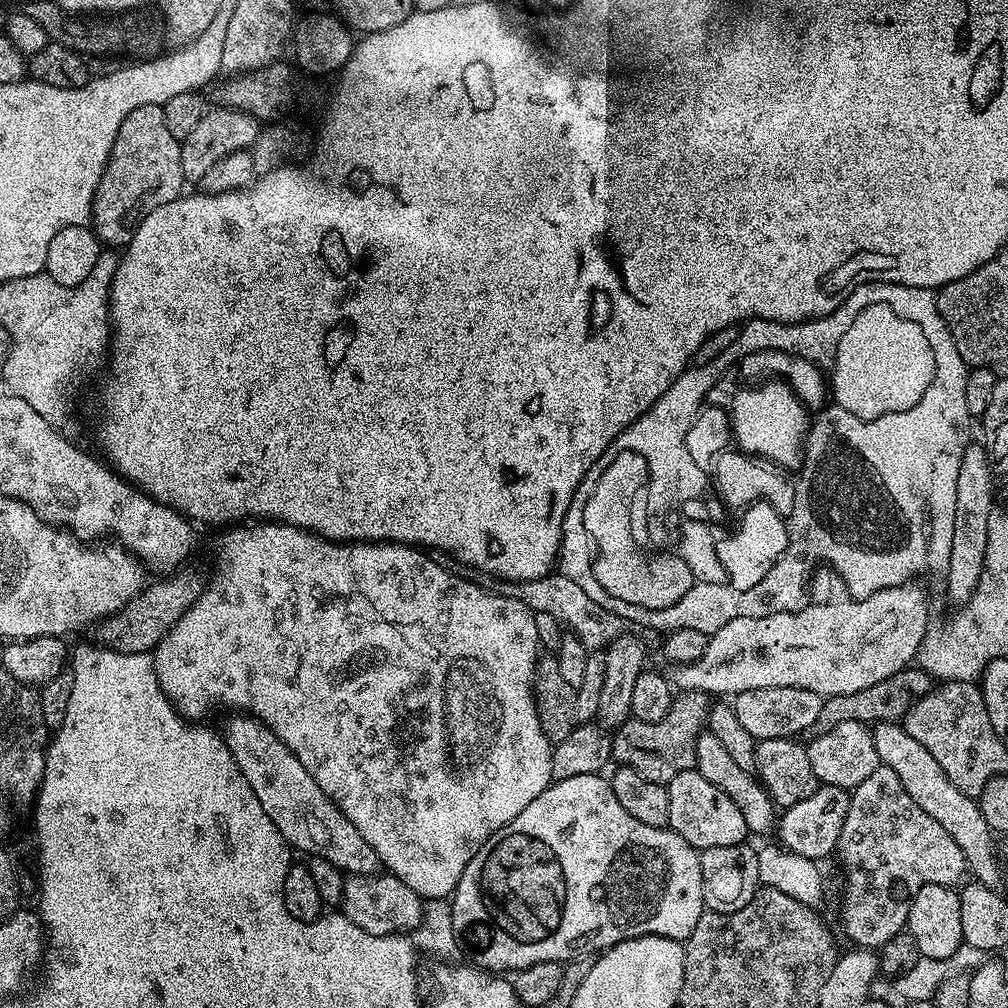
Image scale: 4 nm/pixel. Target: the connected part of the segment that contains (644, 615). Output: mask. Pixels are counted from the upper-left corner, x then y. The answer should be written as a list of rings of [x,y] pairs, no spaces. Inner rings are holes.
[[[780,568],[770,574],[762,586],[754,588],[752,592],[740,594],[737,592],[729,592],[720,586],[714,586],[714,581],[702,582],[696,580],[691,590],[686,590],[684,594],[680,594],[675,602],[670,602],[670,606],[662,606],[661,608],[643,608],[637,610],[636,606],[629,606],[628,602],[616,602],[610,600],[606,596],[598,601],[598,606],[610,608],[622,618],[626,618],[633,625],[645,624],[648,628],[664,628],[663,630],[671,630],[674,628],[693,628],[694,630],[702,630],[706,633],[717,632],[722,630],[722,626],[726,626],[726,622],[730,622],[734,618],[758,618],[766,614],[778,614],[779,612],[796,612],[800,608],[805,607],[809,603],[810,594],[800,594],[798,596],[798,588],[794,588],[794,592],[780,592],[780,586],[772,586],[772,584],[780,584]]]

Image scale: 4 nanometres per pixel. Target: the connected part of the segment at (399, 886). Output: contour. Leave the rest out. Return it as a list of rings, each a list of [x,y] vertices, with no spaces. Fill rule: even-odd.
[[[391,874],[349,875],[344,881],[339,907],[342,909],[342,915],[350,918],[350,922],[354,922],[354,926],[366,930],[366,934],[375,936],[411,933],[419,928],[425,910],[421,896]]]

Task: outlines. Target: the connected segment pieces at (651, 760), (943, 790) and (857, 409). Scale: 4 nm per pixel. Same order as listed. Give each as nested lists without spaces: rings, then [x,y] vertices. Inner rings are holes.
[[[680,692],[670,712],[658,722],[642,722],[631,718],[611,733],[612,760],[617,765],[633,768],[650,778],[650,782],[668,785],[674,774],[696,767],[696,743],[708,722],[710,697],[706,692]]]
[[[893,722],[891,724],[877,724],[872,728],[874,738],[874,750],[878,754],[881,765],[894,774],[898,774],[898,782],[906,786],[906,794],[958,842],[958,850],[964,855],[965,869],[970,873],[971,879],[977,884],[984,884],[987,888],[999,889],[1000,885],[1000,860],[996,857],[996,846],[992,842],[994,833],[990,826],[986,826],[986,818],[982,818],[982,810],[979,803],[973,797],[967,796],[938,766],[934,754],[918,742],[918,738],[910,738],[906,734],[903,723]]]
[[[868,308],[868,312],[864,312],[856,324],[852,324],[852,332],[844,336],[844,344],[840,344],[836,388],[842,402],[846,402],[848,408],[859,416],[880,416],[880,412],[888,412],[888,408],[908,408],[908,404],[912,404],[912,400],[924,392],[928,376],[932,376],[932,352],[928,352],[928,344],[924,344],[920,328],[916,328],[916,324],[904,324],[904,320],[896,320],[888,308]]]

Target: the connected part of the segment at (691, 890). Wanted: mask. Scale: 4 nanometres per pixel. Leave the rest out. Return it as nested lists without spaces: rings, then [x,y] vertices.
[[[578,774],[578,778],[566,778],[549,784],[542,794],[538,794],[538,798],[534,798],[534,802],[530,802],[530,806],[526,806],[522,814],[518,814],[518,818],[493,832],[462,870],[461,880],[450,897],[450,907],[457,945],[463,951],[464,948],[468,951],[467,959],[475,967],[497,974],[511,974],[518,968],[534,966],[534,962],[567,962],[578,956],[599,954],[624,940],[632,940],[635,936],[665,936],[683,942],[694,930],[694,926],[698,926],[698,918],[702,918],[706,911],[702,898],[700,852],[671,828],[646,826],[646,822],[638,822],[638,818],[626,814],[622,802],[614,798],[611,783],[600,774]]]

